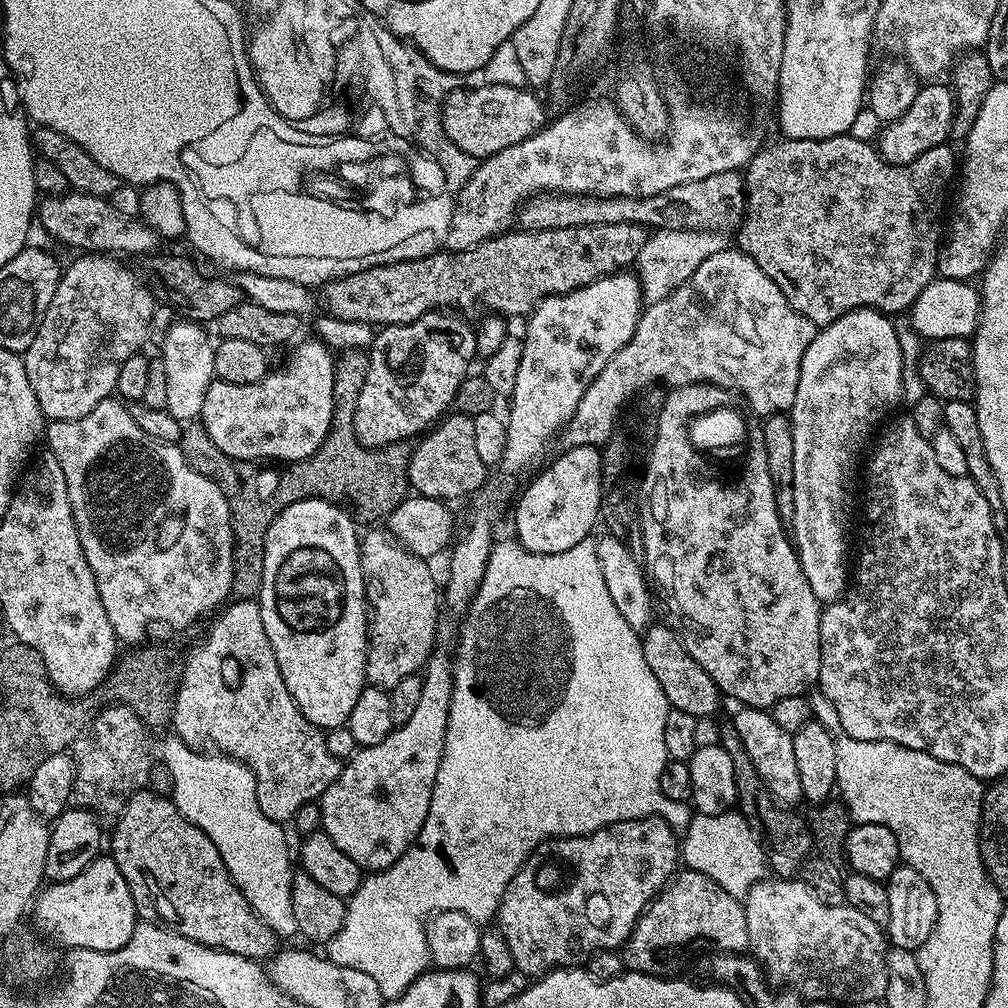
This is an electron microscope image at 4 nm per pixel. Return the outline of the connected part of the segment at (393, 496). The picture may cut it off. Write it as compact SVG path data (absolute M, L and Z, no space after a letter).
M359 355L349 356L352 356L349 360L341 359L336 365L336 412L332 415L332 428L324 439L324 445L312 456L289 463L288 476L292 476L292 480L300 480L302 499L328 500L331 504L347 506L357 521L365 520L368 526L372 526L387 518L410 494L408 469L403 463L396 464L395 447L389 446L383 450L368 448L357 438L354 410L358 406L358 394L364 381L366 364L361 357L360 360L356 357Z

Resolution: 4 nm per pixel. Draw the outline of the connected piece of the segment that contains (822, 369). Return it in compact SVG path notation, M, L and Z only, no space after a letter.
M859 308L853 312L847 312L842 318L823 325L817 331L815 338L806 346L806 354L802 354L802 370L798 374L798 394L794 394L794 402L790 409L792 433L794 434L794 482L792 493L794 494L794 510L790 521L790 539L796 549L796 557L802 568L802 574L806 576L806 582L810 590L814 592L814 598L821 602L831 602L840 599L845 588L850 583L850 568L844 563L848 560L848 491L852 488L852 479L857 479L856 459L863 457L864 443L872 431L877 431L876 423L891 410L895 404L901 403L900 391L902 390L902 370L904 369L905 349L900 348L900 336L896 328L891 324L885 313L876 311L875 308Z

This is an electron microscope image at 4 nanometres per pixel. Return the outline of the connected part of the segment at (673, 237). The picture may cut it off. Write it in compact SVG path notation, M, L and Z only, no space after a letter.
M656 230L649 235L647 242L642 246L634 265L635 271L640 278L640 290L648 304L662 302L660 296L668 297L678 286L685 284L710 258L710 254L718 254L725 247L723 235L709 231L663 231Z

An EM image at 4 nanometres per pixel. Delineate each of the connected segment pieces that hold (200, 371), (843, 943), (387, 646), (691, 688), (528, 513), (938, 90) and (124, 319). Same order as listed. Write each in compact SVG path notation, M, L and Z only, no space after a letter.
M187 318L179 321L181 324L172 324L168 328L168 333L164 336L164 373L166 374L166 398L164 399L164 408L173 416L174 419L181 422L192 422L197 419L202 410L202 398L206 398L206 390L212 384L216 375L214 370L214 354L216 349L213 341L208 341L208 336L203 332L199 323L193 322Z
M800 878L760 880L743 897L742 903L751 955L760 961L769 981L787 986L808 1000L849 1000L852 1004L883 1001L888 977L886 932L881 925L870 922L866 914L854 910L847 902L838 906L822 902Z
M376 526L363 533L360 541L360 565L364 575L366 607L370 613L368 625L368 657L366 658L365 681L373 688L389 689L398 686L402 678L417 675L432 657L436 644L436 627L440 624L442 592L436 588L429 561L410 554L402 545L392 539L391 532Z
M653 623L651 627L643 633L642 643L646 654L646 666L650 666L650 671L654 673L654 678L658 678L658 686L662 686L662 694L666 694L669 705L678 710L686 710L686 714L697 718L702 716L715 717L716 711L720 708L722 693L720 687L690 658L686 646L680 640L677 631L667 623Z
M578 446L561 451L561 456L549 468L541 467L536 477L524 488L520 501L516 504L515 539L520 545L534 554L562 554L570 546L589 539L592 527L600 520L600 501L602 499L601 449L599 447Z
M928 82L917 91L914 102L910 102L910 110L899 116L897 120L885 123L880 132L878 151L887 164L909 164L914 162L926 150L934 150L934 146L945 143L952 136L952 121L956 119L956 97L947 83Z
M80 254L77 257L69 268L63 269L50 310L46 310L34 342L30 342L28 351L22 356L26 378L30 378L38 406L48 420L82 418L90 414L98 402L109 399L115 393L118 370L126 358L137 355L143 349L140 347L148 336L152 311L157 304L153 293L143 283L140 285L135 274L126 265L119 264L115 255Z

